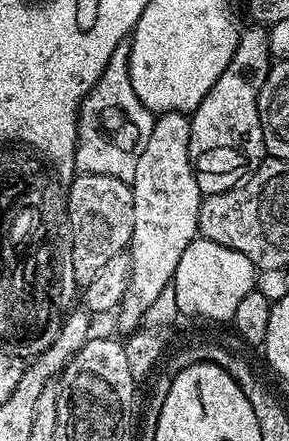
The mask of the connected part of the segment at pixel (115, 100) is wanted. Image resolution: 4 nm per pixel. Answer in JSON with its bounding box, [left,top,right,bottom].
[77,44,155,183]

